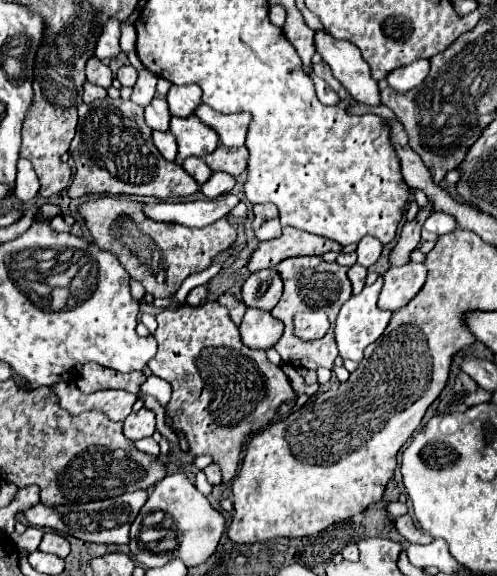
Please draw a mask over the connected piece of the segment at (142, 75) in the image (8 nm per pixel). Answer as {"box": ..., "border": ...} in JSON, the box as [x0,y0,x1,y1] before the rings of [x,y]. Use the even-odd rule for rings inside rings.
{"box":[131,69,158,107],"border":[[[147,69],[138,72],[136,84],[133,87],[131,100],[146,107],[150,104],[156,93],[158,78]]]}

